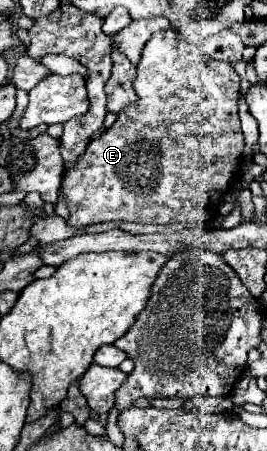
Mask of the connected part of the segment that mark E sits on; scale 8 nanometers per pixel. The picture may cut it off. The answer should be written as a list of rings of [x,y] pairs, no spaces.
[[[176,31],[154,33],[144,45],[134,81],[138,101],[126,107],[116,123],[100,137],[88,143],[86,153],[78,159],[62,181],[62,193],[68,199],[72,227],[128,221],[128,223],[210,223],[216,215],[220,197],[238,179],[238,167],[244,155],[244,135],[238,117],[240,75],[230,63],[200,63],[198,47],[186,43]]]

